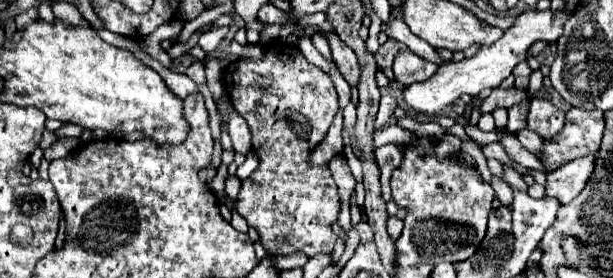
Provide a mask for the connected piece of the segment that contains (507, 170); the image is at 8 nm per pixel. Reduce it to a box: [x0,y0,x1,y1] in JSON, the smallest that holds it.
[501,164,527,192]

